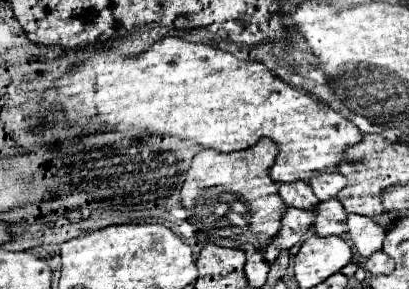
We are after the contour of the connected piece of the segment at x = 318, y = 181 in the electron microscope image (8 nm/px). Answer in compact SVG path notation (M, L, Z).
M341 173L313 175L313 179L309 179L309 187L313 189L313 193L317 195L319 201L335 197L345 187L345 183L347 183L347 179Z

